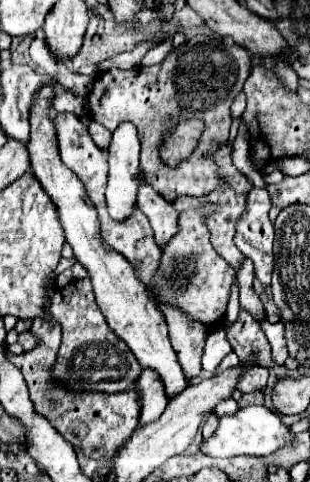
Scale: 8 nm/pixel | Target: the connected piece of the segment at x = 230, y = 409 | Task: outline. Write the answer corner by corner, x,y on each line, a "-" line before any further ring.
228,399
216,407
218,417
232,417
232,415
236,415
236,411
238,411
238,405
234,399

